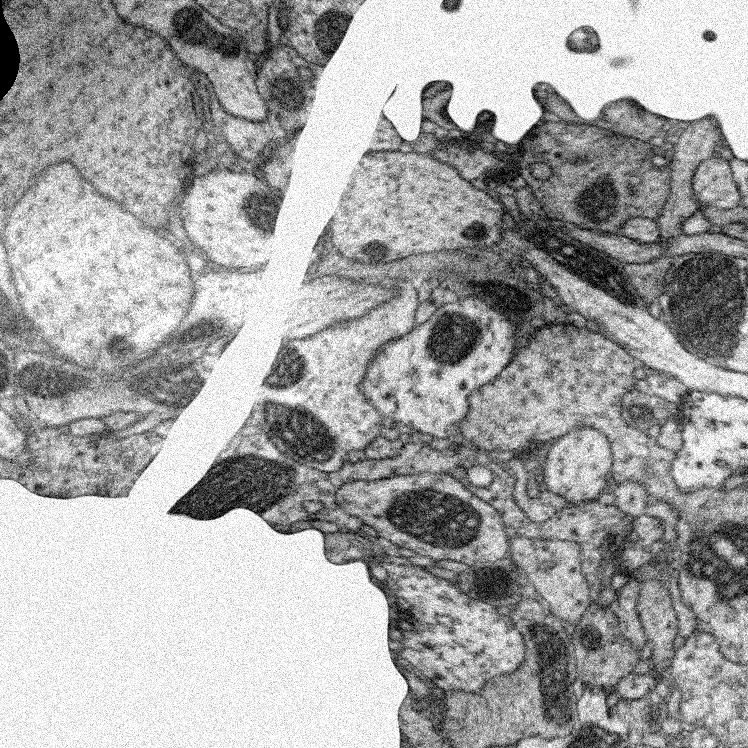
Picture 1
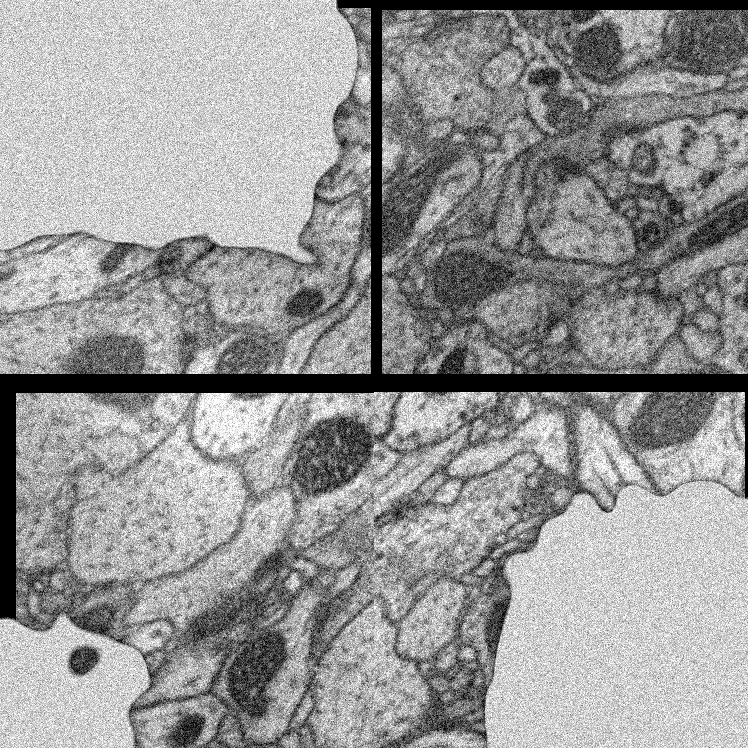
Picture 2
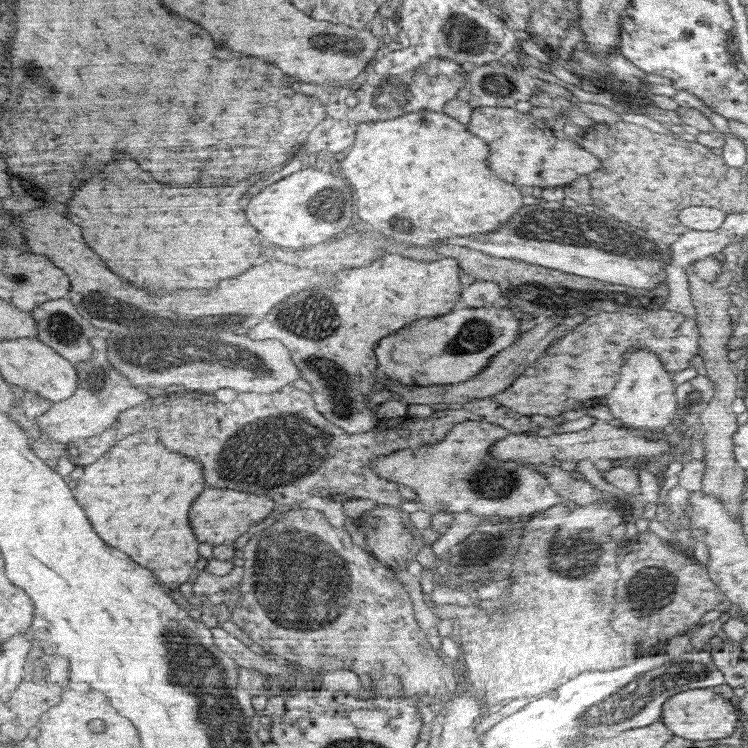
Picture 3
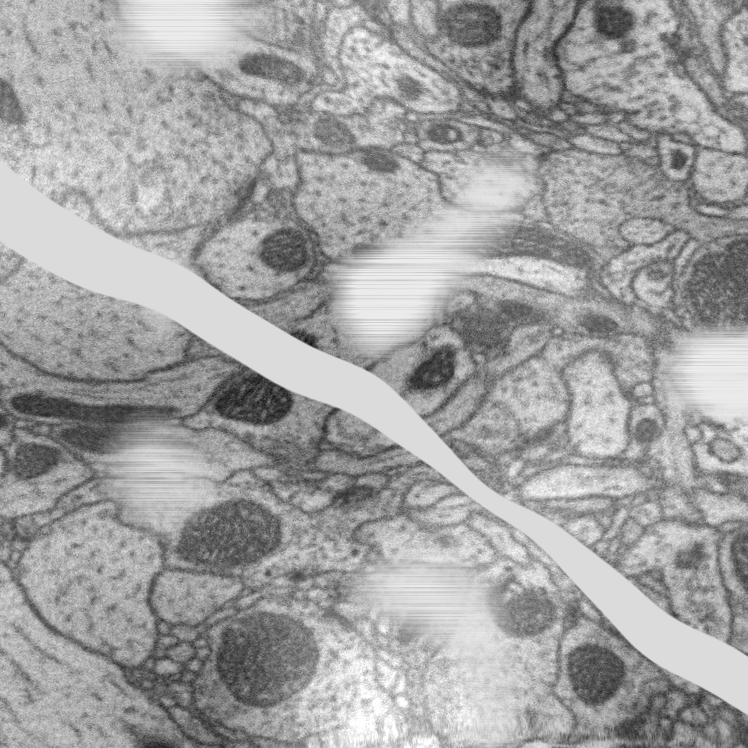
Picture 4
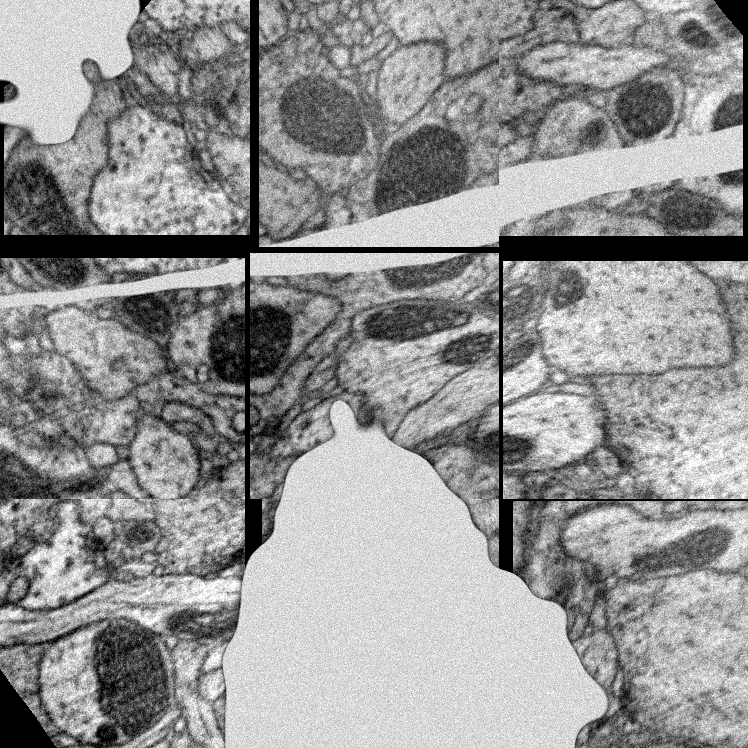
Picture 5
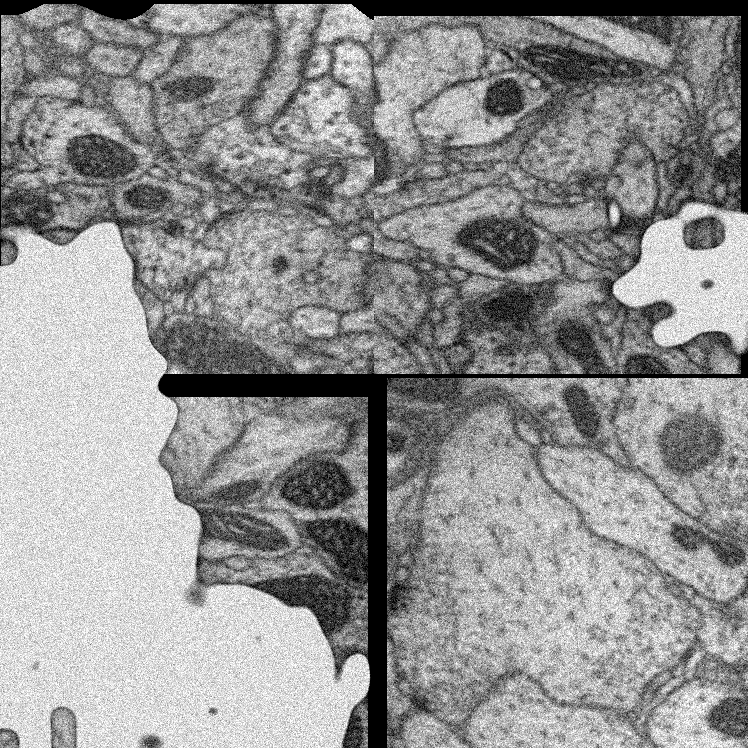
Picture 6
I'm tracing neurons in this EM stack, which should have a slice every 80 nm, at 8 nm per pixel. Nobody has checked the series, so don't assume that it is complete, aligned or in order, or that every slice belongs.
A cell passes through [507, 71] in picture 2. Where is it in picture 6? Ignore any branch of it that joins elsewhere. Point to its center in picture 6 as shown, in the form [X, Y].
[319, 323]

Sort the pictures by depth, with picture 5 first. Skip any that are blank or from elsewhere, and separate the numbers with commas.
5, 1, 6, 3, 4, 2

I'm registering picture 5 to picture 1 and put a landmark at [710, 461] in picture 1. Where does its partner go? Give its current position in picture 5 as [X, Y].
[59, 526]

